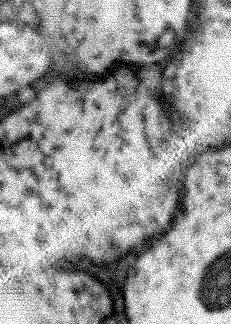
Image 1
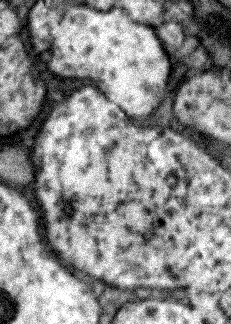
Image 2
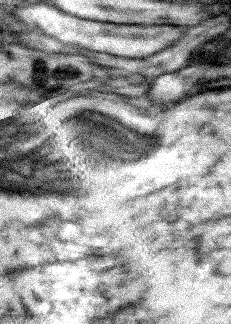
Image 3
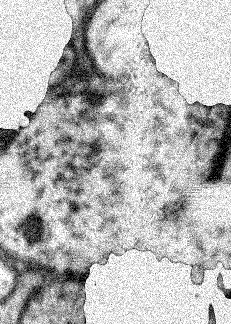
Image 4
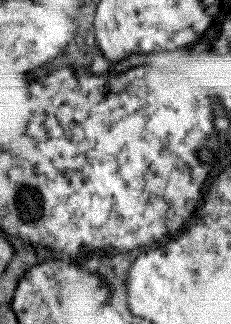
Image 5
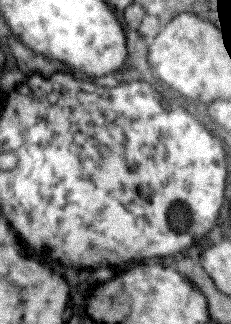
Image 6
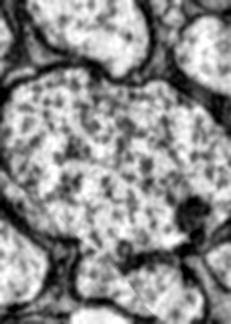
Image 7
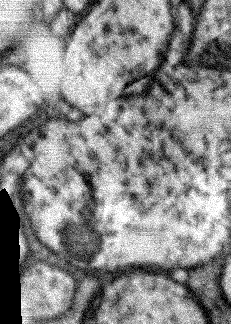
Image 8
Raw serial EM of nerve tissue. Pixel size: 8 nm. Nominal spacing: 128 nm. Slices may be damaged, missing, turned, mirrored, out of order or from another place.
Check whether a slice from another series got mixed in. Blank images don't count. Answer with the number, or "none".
3

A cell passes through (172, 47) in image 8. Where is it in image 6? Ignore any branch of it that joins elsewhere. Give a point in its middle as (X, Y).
(26, 61)

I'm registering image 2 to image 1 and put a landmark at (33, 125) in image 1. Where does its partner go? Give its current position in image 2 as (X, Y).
(198, 168)

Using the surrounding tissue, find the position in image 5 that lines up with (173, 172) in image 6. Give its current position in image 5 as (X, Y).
(34, 156)

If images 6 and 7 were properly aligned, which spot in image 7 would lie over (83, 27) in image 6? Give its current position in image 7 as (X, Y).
(105, 17)

